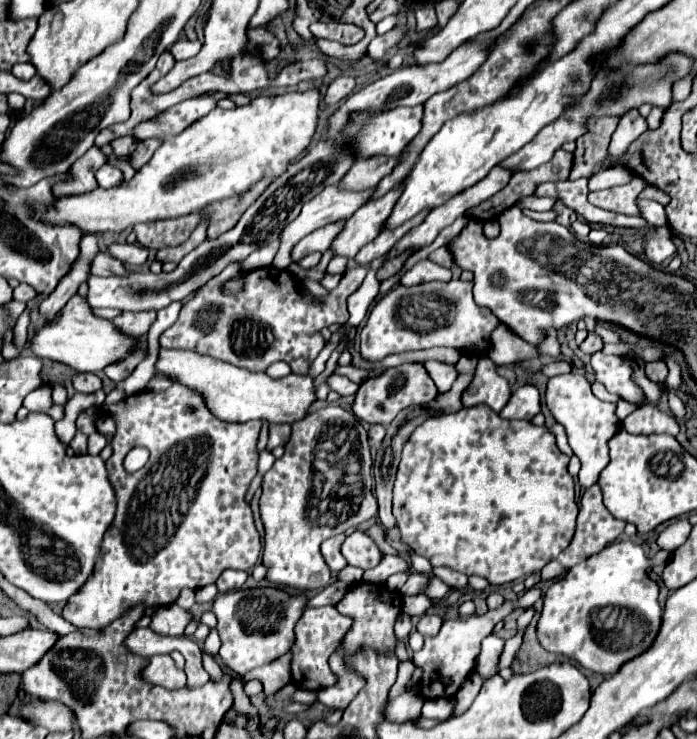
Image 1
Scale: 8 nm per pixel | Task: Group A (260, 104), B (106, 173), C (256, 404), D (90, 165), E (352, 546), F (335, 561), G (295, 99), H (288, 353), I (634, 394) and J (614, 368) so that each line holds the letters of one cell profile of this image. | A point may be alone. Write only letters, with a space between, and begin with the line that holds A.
A G
B
C
D
E
F
H
I J

